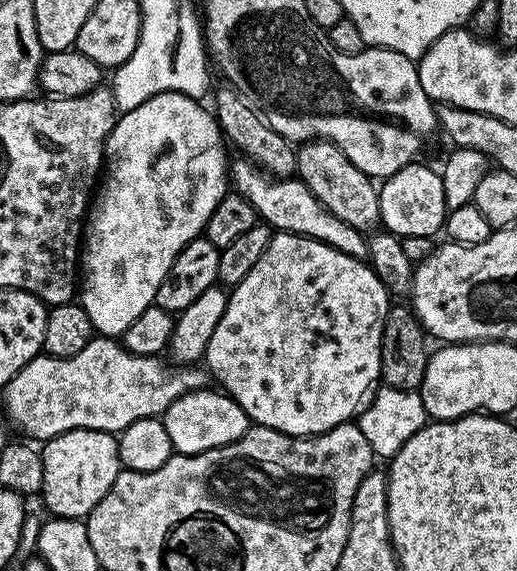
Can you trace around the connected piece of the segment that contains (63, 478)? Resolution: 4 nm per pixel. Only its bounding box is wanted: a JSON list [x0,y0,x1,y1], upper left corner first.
[41,428,121,520]

